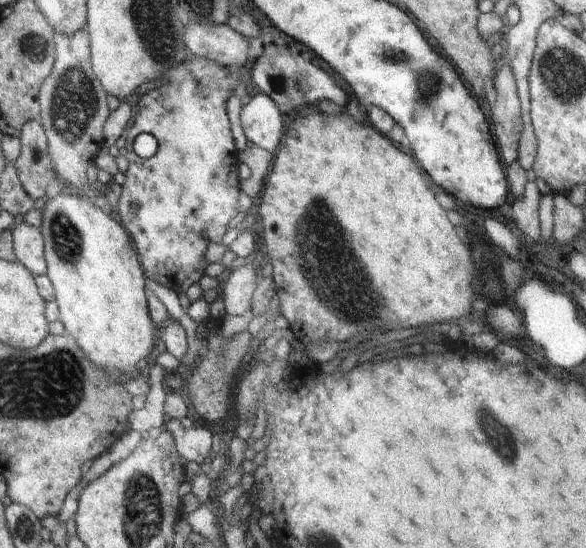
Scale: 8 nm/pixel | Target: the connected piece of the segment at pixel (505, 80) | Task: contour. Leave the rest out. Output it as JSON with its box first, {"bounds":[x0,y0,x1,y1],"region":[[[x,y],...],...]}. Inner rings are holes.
{"bounds":[491,61,521,165],"region":[[[507,61],[501,63],[500,72],[494,81],[496,97],[491,100],[494,115],[494,135],[496,145],[506,165],[514,164],[519,155],[521,135],[521,108],[517,88]]]}

